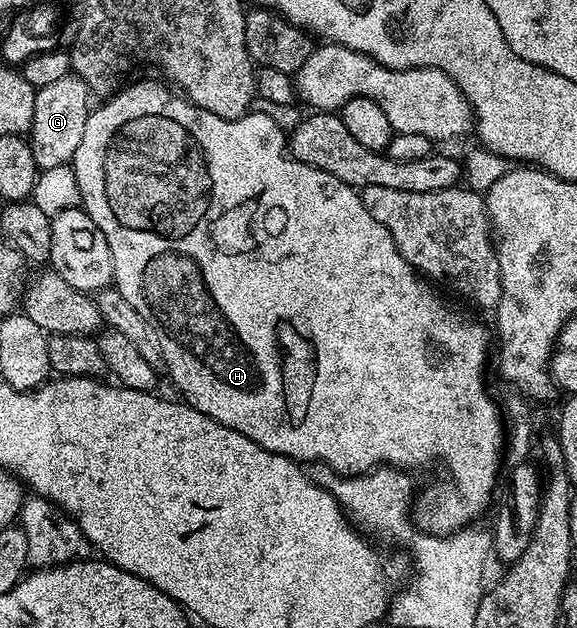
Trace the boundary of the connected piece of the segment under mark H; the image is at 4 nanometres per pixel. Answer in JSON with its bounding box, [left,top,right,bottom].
[71,79,507,536]

